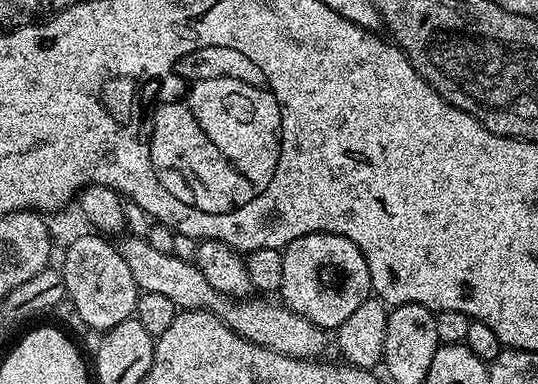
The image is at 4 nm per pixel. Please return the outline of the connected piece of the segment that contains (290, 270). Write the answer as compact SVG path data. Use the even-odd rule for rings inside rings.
M307 235L290 241L283 248L282 257L282 285L278 292L284 306L306 317L314 325L325 329L335 329L370 297L372 291L372 278L368 272L366 261L362 257L359 247L353 245L346 237L341 235Z

